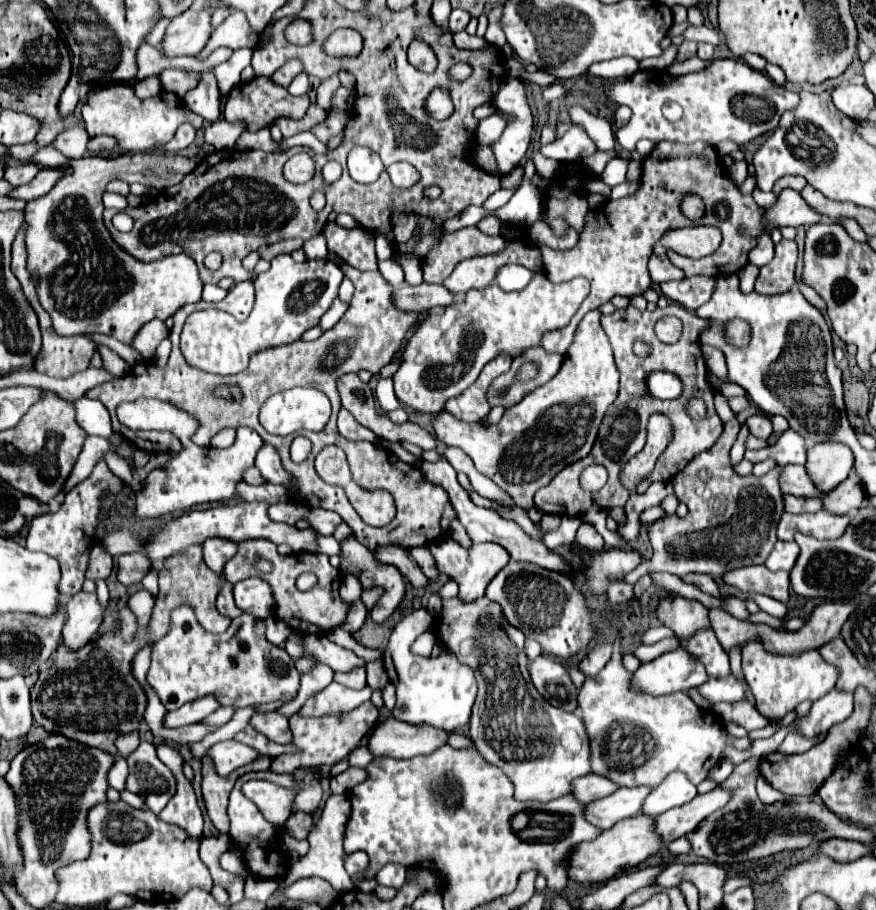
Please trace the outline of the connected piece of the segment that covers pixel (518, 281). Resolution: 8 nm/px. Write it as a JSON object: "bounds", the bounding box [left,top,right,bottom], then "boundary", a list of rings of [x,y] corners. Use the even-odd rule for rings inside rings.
{"bounds":[495,265,533,291],"boundary":[[[507,265],[501,267],[495,275],[495,283],[503,289],[503,291],[519,291],[523,287],[527,287],[527,283],[533,279],[533,271],[519,267],[519,265]]]}

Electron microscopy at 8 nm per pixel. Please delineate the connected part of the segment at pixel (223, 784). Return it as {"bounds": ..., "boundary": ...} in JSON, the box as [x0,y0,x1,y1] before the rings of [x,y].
{"bounds":[201,757,269,835],"boundary":[[[203,757],[201,759],[203,767],[201,767],[201,773],[203,773],[203,783],[201,783],[201,789],[203,789],[203,799],[205,799],[205,807],[207,807],[207,813],[213,821],[213,825],[221,831],[221,833],[227,833],[229,835],[229,817],[227,817],[227,799],[229,799],[229,793],[235,785],[235,781],[247,773],[247,771],[263,771],[269,767],[269,759],[257,759],[241,769],[235,769],[231,775],[227,777],[221,777],[217,775],[215,767],[211,767],[211,759],[209,757]]]}

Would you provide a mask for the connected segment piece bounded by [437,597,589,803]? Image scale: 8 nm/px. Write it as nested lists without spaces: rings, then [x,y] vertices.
[[[457,597],[443,601],[443,613],[439,617],[437,633],[443,645],[457,655],[459,663],[469,665],[475,671],[479,683],[479,697],[475,699],[473,715],[469,721],[469,737],[473,739],[477,751],[487,759],[487,763],[499,767],[513,781],[515,799],[519,801],[535,799],[545,803],[561,795],[567,795],[571,791],[571,781],[589,773],[587,733],[581,717],[551,707],[529,681],[527,673],[529,659],[523,653],[525,635],[511,627],[503,619],[499,605],[491,603],[487,597],[481,597],[475,603],[461,603]]]

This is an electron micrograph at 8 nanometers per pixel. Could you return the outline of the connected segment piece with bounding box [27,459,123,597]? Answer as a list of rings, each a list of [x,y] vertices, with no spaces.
[[[101,459],[91,475],[77,483],[67,495],[65,503],[59,507],[55,513],[45,513],[39,515],[31,521],[29,535],[27,535],[27,549],[31,551],[45,551],[47,555],[53,555],[59,565],[61,565],[61,581],[59,589],[63,597],[73,597],[75,593],[81,591],[81,585],[85,581],[85,571],[87,571],[87,555],[95,543],[95,527],[97,527],[97,515],[101,509],[101,495],[105,493],[117,493],[121,491],[123,483],[119,477],[115,477],[107,463]]]

